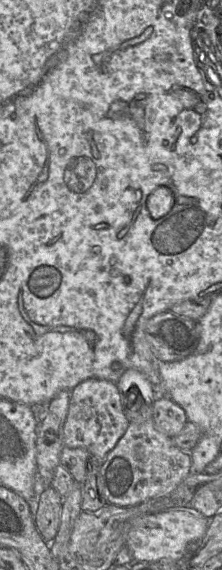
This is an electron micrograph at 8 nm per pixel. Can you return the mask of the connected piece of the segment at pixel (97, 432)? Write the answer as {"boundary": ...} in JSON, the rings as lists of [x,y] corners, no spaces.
{"boundary":[[[99,378],[86,379],[70,390],[69,408],[63,426],[64,445],[70,448],[84,448],[104,460],[125,434],[129,423],[117,385]]]}

